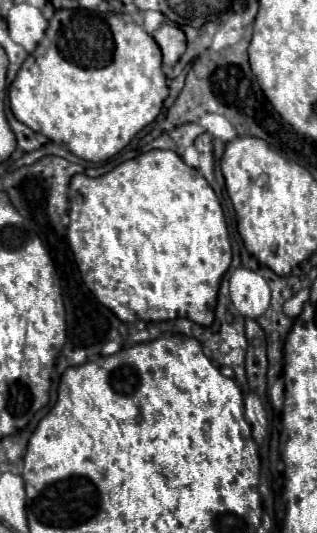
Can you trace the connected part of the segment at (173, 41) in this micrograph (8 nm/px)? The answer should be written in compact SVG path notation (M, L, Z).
M164 23L158 31L154 31L152 37L160 45L162 55L164 55L164 65L168 65L168 67L172 67L182 57L182 53L186 51L184 31L180 27L176 27L176 25Z

